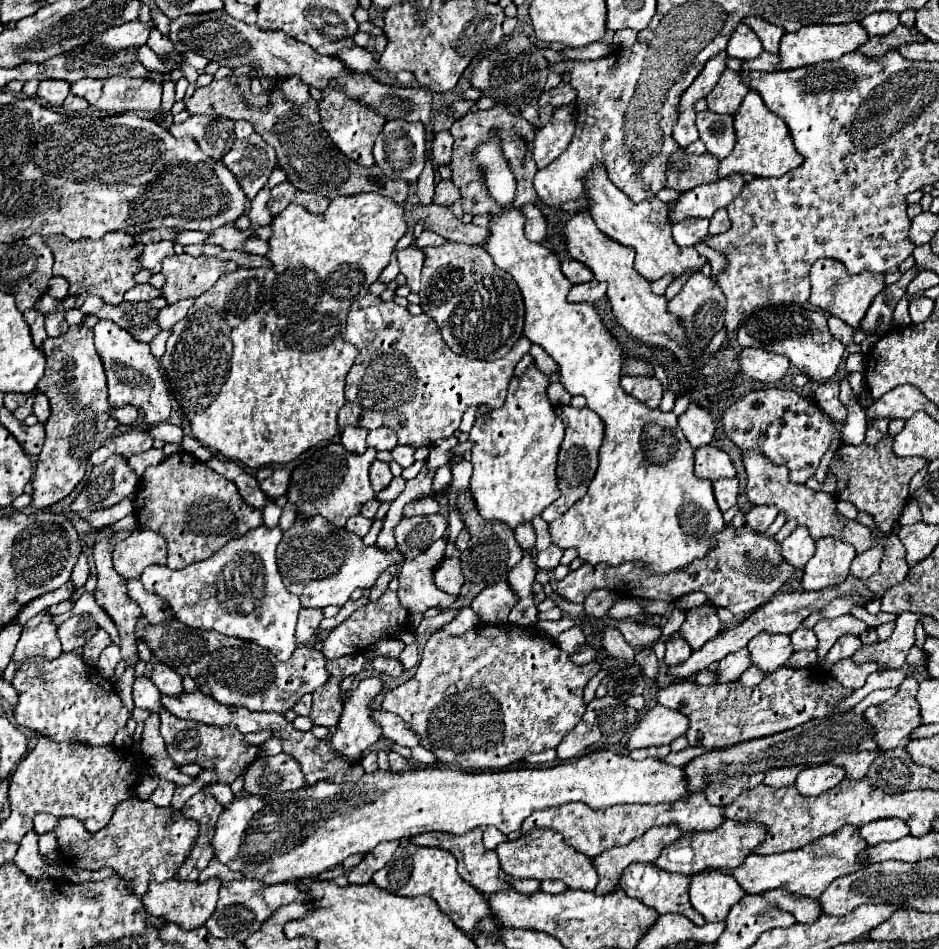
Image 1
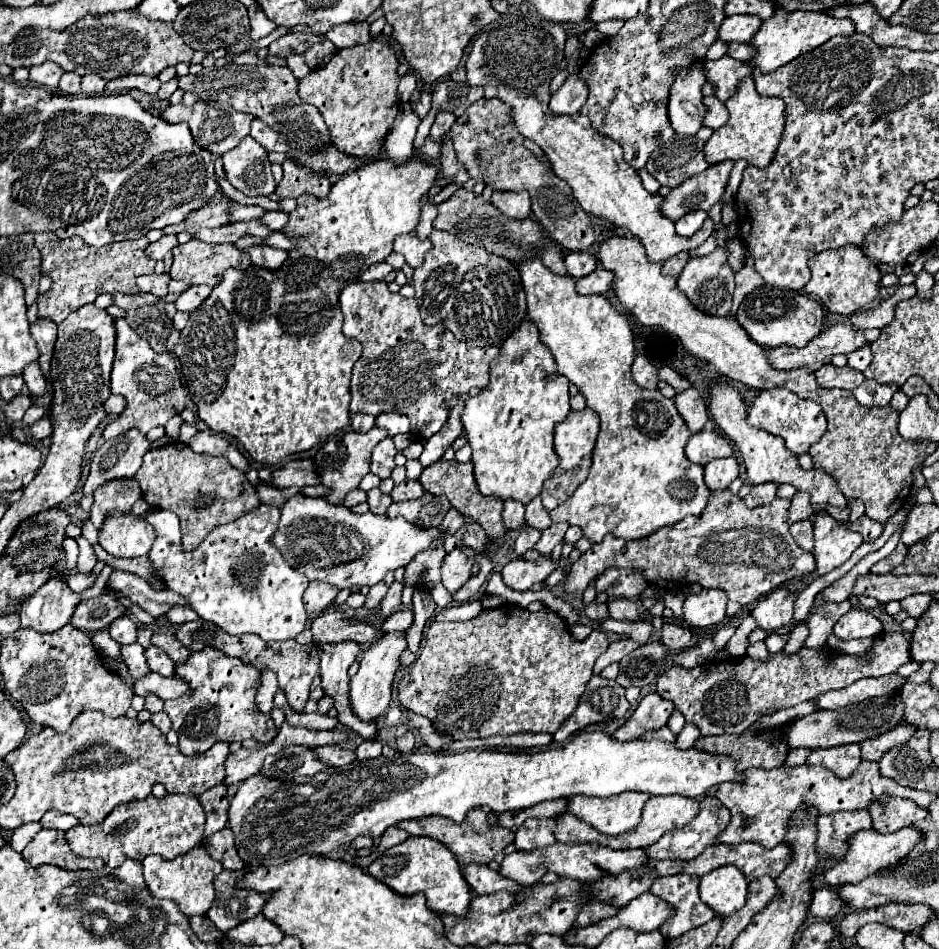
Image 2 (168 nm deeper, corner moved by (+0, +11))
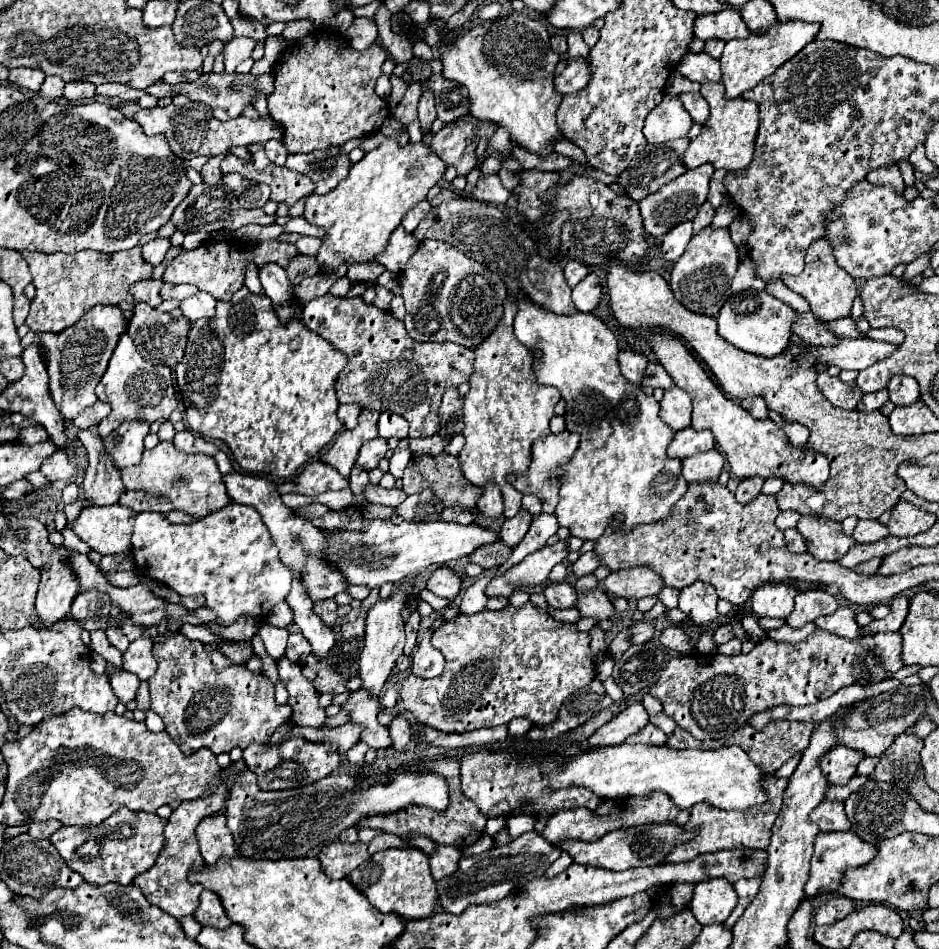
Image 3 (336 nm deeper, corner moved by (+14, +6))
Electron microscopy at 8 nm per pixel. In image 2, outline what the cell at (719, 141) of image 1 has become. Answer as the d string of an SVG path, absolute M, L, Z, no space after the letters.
M708 96L702 100L706 104L706 118L704 118L704 126L712 128L712 130L718 130L720 126L726 124L728 120L728 110L724 106L724 102L720 102L716 96Z

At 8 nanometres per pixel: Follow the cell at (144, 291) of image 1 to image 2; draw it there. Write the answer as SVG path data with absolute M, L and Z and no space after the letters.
M150 274L150 276L140 276L136 280L142 292L150 292L158 298L164 298L168 294L168 282L170 282L168 274Z

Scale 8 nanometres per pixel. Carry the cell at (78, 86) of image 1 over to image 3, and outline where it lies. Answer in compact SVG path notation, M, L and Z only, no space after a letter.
M72 81L66 83L64 89L64 99L68 101L84 101L84 99L92 99L94 97L94 85L92 83L84 83L84 81Z

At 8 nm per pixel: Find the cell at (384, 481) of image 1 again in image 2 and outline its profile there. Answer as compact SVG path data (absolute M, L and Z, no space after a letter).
M384 438L382 442L376 444L376 448L372 450L372 464L370 464L370 472L376 474L378 478L388 478L394 470L394 456L396 456L396 446L392 442L392 438Z

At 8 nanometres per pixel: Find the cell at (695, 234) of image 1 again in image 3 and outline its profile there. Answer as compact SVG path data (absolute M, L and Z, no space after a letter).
M684 221L684 223L672 227L670 233L666 233L662 237L662 253L664 253L664 257L668 261L676 261L684 253L690 239L692 239L692 223L690 221Z

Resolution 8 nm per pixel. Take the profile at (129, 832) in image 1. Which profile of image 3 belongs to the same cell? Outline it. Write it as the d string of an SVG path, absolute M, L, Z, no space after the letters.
M118 809L100 825L60 827L56 833L52 833L50 843L58 849L66 865L80 873L86 883L128 885L136 873L148 871L156 863L156 857L164 847L164 827L166 819L158 817L156 813Z

